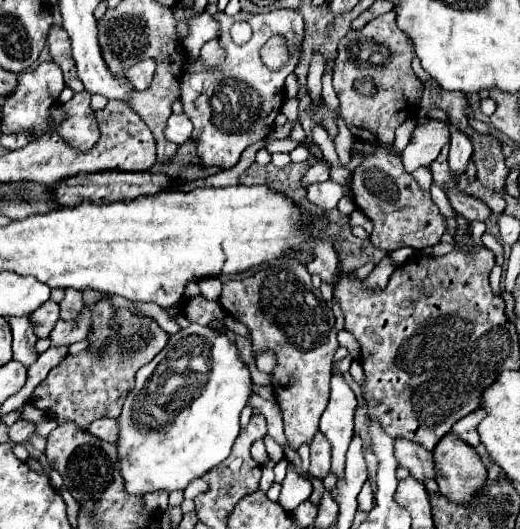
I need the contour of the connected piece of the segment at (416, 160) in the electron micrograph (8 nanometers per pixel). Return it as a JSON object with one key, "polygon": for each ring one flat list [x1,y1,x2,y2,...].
{"polygon":[[428,119,426,125,416,127,408,147,400,155,406,173,432,165,432,161,438,157,440,149,450,141,448,125,450,125,448,121,444,123,444,121]]}

